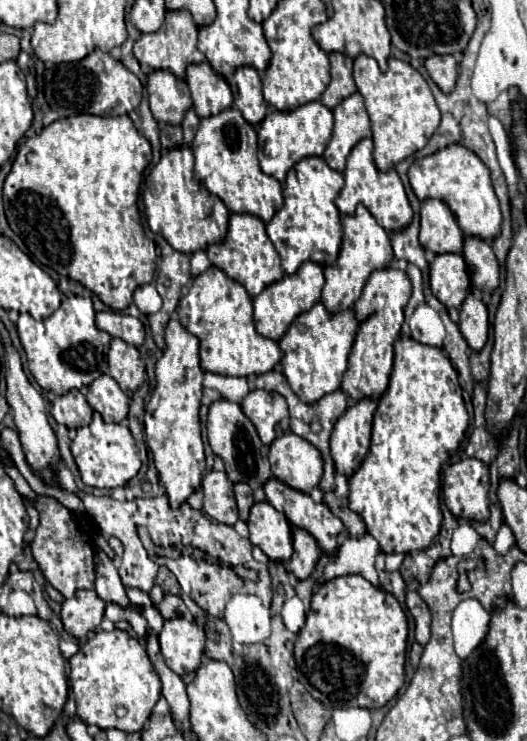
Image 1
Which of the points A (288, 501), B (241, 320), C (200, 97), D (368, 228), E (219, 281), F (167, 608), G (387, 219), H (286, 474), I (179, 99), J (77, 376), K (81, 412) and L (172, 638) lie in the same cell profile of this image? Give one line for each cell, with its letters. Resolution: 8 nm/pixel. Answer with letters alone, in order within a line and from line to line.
A
B E
C
D
F
G
H
I
J
K
L

